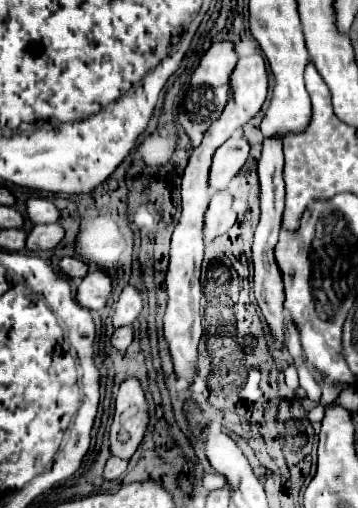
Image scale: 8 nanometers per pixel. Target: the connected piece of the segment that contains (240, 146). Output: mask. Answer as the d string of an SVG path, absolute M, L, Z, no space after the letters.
M237 133L227 139L213 155L211 169L209 169L209 189L223 191L235 173L243 167L249 155L249 143Z

